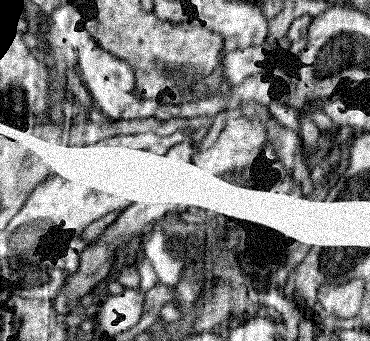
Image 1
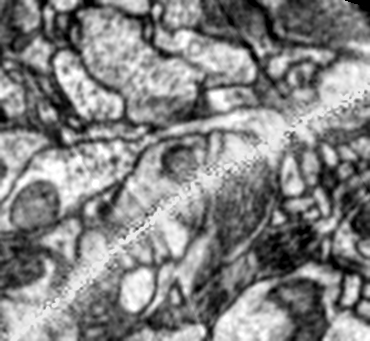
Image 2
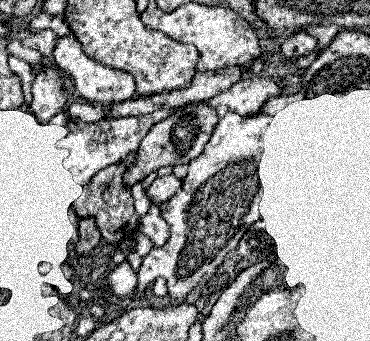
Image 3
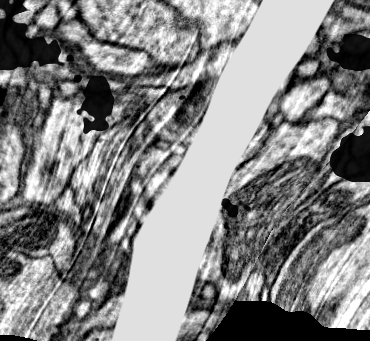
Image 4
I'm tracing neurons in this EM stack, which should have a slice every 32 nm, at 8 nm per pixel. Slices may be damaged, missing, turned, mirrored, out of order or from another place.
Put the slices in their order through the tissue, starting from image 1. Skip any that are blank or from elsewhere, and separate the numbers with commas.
1, 2, 3, 4

